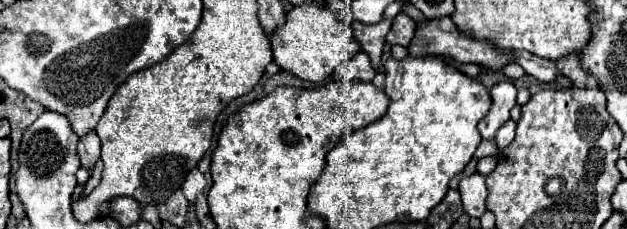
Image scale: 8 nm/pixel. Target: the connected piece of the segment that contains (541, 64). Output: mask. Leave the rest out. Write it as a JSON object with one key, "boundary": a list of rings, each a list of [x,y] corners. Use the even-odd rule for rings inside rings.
{"boundary":[[[512,50],[512,56],[514,56],[514,62],[518,62],[524,68],[526,74],[536,76],[542,82],[550,82],[550,80],[554,80],[558,76],[558,70],[552,64],[552,60],[532,56],[530,52],[520,52],[520,50]]]}

